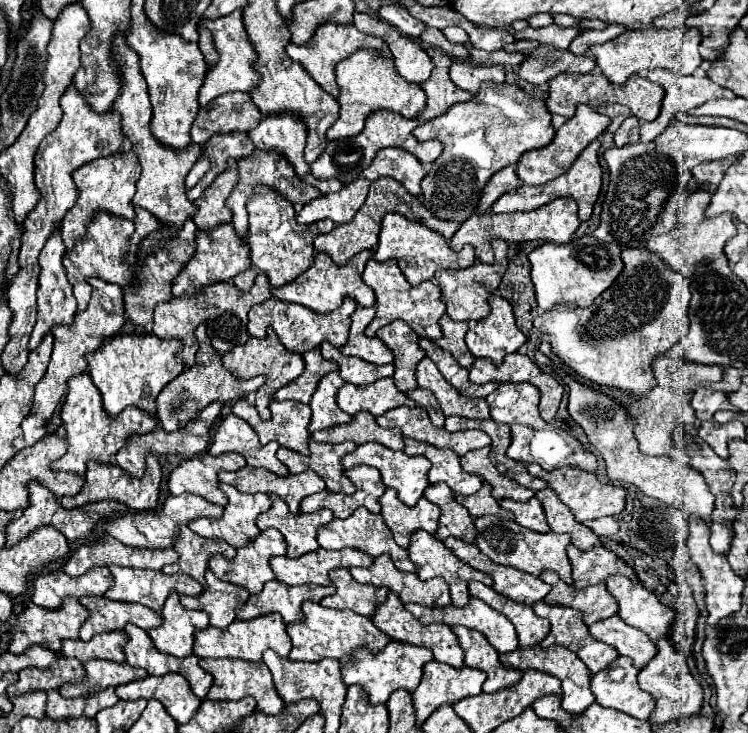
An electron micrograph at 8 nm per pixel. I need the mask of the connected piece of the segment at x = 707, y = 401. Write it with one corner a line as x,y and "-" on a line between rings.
700,386
694,390
692,408
698,420
710,420
718,410
732,410
728,402
728,394
722,390
714,390
710,386

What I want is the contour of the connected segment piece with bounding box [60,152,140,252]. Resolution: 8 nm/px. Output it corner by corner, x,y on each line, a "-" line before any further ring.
118,152
118,154
106,156
106,158
92,160
88,164
80,166
72,178
78,186
80,196
78,196
76,206
62,220
60,236
66,246
66,252
70,252
76,246
76,242
84,240
88,224
92,222
96,212
108,212
114,216
122,216
126,220
134,220
132,196
136,192
136,182
140,178
140,166
138,166
138,158
134,152

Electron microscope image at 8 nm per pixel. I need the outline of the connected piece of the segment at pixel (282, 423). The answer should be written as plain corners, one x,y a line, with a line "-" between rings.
238,400
232,408
236,416
246,420
258,434
260,444
268,444
276,440
280,446
296,450
298,454
310,454
308,442
310,442
310,406
302,402
270,402
272,418
262,420
254,406
250,406
246,400

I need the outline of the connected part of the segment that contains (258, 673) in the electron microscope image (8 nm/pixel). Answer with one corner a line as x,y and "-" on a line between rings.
200,658
202,662
202,670
206,670
208,674
214,676
214,682
212,682
212,688
208,692
206,698
210,698
212,702
238,702
242,698
248,698
252,696
256,700
256,710
262,712
262,714
268,714
268,716
274,716
274,714
280,714
284,710
284,702
282,698
278,696
278,692
274,690
274,684
272,684
272,674
270,670
264,666
264,662
258,662
258,664
252,664
252,662
242,662
242,660
228,660
228,658
220,658
220,660
214,660
214,658

